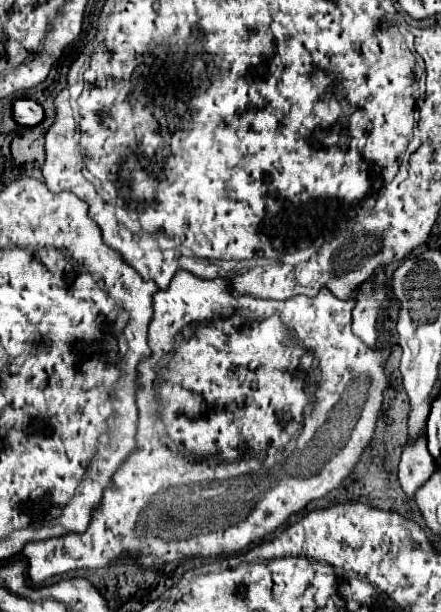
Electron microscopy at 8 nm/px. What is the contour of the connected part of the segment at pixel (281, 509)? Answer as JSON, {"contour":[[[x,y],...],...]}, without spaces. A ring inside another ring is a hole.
{"contour":[[[180,270],[180,272],[176,272],[176,276],[174,276],[174,278],[172,278],[172,282],[170,282],[170,286],[168,286],[168,290],[158,290],[158,292],[156,292],[156,294],[154,294],[154,318],[152,318],[152,324],[150,324],[150,336],[148,336],[148,342],[150,342],[150,348],[152,348],[152,350],[162,350],[162,354],[166,354],[166,358],[168,358],[168,356],[170,356],[170,354],[172,354],[172,352],[174,352],[174,338],[176,338],[176,336],[178,336],[178,334],[180,334],[180,332],[182,332],[182,328],[184,328],[184,326],[186,326],[186,324],[190,324],[190,322],[198,322],[198,324],[200,324],[200,322],[210,322],[210,324],[200,324],[200,326],[188,326],[188,328],[186,328],[186,330],[184,330],[184,336],[182,336],[182,342],[180,342],[180,344],[178,344],[178,350],[176,350],[176,352],[174,352],[174,354],[172,354],[172,356],[170,356],[170,362],[168,362],[168,368],[164,368],[164,370],[162,370],[162,386],[160,386],[160,400],[162,400],[162,402],[164,402],[164,416],[162,416],[162,418],[164,418],[164,424],[166,424],[166,430],[168,430],[168,436],[170,436],[170,438],[172,438],[172,440],[174,440],[174,442],[176,442],[176,446],[178,446],[178,452],[180,452],[180,454],[178,454],[178,452],[176,452],[176,450],[170,450],[170,440],[168,440],[168,436],[166,436],[166,432],[164,432],[164,426],[162,426],[162,422],[160,422],[160,420],[158,420],[158,414],[156,414],[156,412],[158,412],[158,410],[154,410],[154,408],[150,408],[150,406],[148,406],[148,402],[146,402],[146,392],[140,392],[140,398],[138,398],[138,406],[140,406],[140,422],[138,422],[138,450],[136,450],[136,452],[134,452],[134,454],[132,454],[132,456],[130,456],[130,458],[128,458],[128,460],[126,460],[126,462],[124,462],[124,464],[122,464],[122,468],[120,468],[120,470],[118,470],[118,472],[116,472],[116,474],[114,474],[114,486],[112,486],[112,488],[108,488],[108,490],[106,490],[106,492],[104,492],[104,500],[102,500],[102,508],[100,508],[100,510],[96,510],[96,512],[94,512],[94,516],[92,516],[92,522],[90,522],[90,526],[88,526],[88,530],[86,530],[86,532],[84,532],[84,534],[66,534],[66,536],[62,536],[62,538],[50,538],[50,540],[44,540],[44,542],[30,542],[30,544],[26,544],[26,546],[24,546],[24,550],[22,550],[22,554],[24,554],[24,558],[26,558],[26,562],[28,562],[28,576],[30,576],[30,580],[32,580],[32,584],[36,584],[36,586],[40,586],[40,584],[44,584],[44,582],[46,582],[46,580],[48,580],[48,578],[52,578],[52,576],[56,576],[56,574],[64,574],[64,572],[70,572],[70,570],[76,570],[76,568],[102,568],[102,566],[108,566],[108,564],[110,564],[110,562],[114,562],[114,560],[116,560],[116,558],[120,558],[120,556],[122,556],[122,552],[134,552],[134,554],[136,554],[136,556],[138,556],[138,566],[142,566],[142,568],[150,568],[150,566],[162,566],[162,564],[164,564],[164,562],[174,562],[174,560],[182,560],[182,558],[186,558],[186,556],[218,556],[218,554],[230,554],[230,552],[238,552],[238,550],[244,550],[244,548],[246,548],[246,546],[250,546],[250,544],[252,544],[252,542],[258,542],[258,540],[262,540],[262,538],[266,538],[266,536],[268,536],[268,534],[272,534],[272,532],[274,532],[274,530],[276,530],[276,528],[278,528],[278,526],[280,526],[280,524],[284,524],[284,522],[286,522],[286,520],[288,520],[288,518],[290,518],[290,516],[292,516],[292,514],[296,514],[296,512],[300,512],[300,510],[302,510],[302,508],[304,508],[304,506],[306,506],[306,504],[308,504],[308,502],[312,502],[312,500],[316,500],[316,498],[322,498],[322,496],[324,496],[324,494],[328,494],[328,492],[330,492],[330,490],[334,490],[334,488],[338,488],[338,486],[340,486],[340,484],[342,484],[342,480],[346,480],[346,478],[348,478],[348,476],[350,476],[350,472],[352,472],[352,468],[354,468],[354,466],[356,466],[356,462],[358,462],[358,460],[360,460],[360,454],[362,454],[362,452],[364,452],[364,448],[366,448],[366,446],[370,446],[370,438],[372,438],[372,432],[374,432],[374,428],[376,428],[376,418],[378,418],[378,412],[380,412],[380,408],[382,408],[382,392],[384,392],[384,388],[386,388],[386,374],[384,374],[384,362],[386,362],[386,358],[388,358],[388,352],[390,352],[390,346],[392,346],[392,340],[390,340],[390,338],[386,338],[386,340],[384,340],[384,342],[382,342],[382,346],[380,346],[380,348],[368,348],[368,346],[366,346],[366,344],[364,344],[364,342],[360,342],[360,338],[356,338],[356,336],[354,336],[354,334],[352,334],[352,330],[350,330],[350,324],[352,324],[352,316],[350,316],[350,312],[352,312],[352,308],[354,308],[354,304],[356,304],[356,292],[354,292],[354,296],[352,296],[352,298],[350,298],[350,300],[344,300],[344,302],[342,302],[342,300],[340,300],[340,298],[336,298],[336,296],[334,296],[334,294],[332,294],[332,292],[330,292],[330,290],[328,290],[328,288],[322,288],[322,290],[320,290],[320,294],[318,294],[318,296],[314,296],[314,298],[308,298],[308,296],[294,296],[294,298],[290,298],[290,300],[284,300],[284,302],[278,302],[278,300],[258,300],[258,298],[252,298],[252,296],[240,296],[240,298],[234,298],[234,296],[232,296],[232,294],[230,294],[230,292],[228,292],[228,290],[230,290],[230,288],[228,288],[228,282],[226,282],[226,280],[222,280],[222,278],[216,278],[216,280],[202,280],[202,278],[198,278],[198,276],[194,276],[194,274],[190,274],[190,272],[186,272],[186,270],[184,270],[184,272],[182,272],[182,270]],[[254,314],[288,314],[288,316],[290,316],[290,324],[288,324],[288,330],[290,330],[290,332],[296,332],[296,334],[298,334],[298,336],[304,336],[304,338],[302,338],[302,340],[306,340],[306,342],[300,342],[300,344],[302,344],[302,346],[306,346],[306,344],[308,344],[308,346],[306,346],[306,348],[302,348],[302,346],[300,346],[300,344],[296,344],[296,342],[294,342],[294,340],[292,340],[292,336],[290,336],[290,332],[288,332],[288,330],[286,330],[286,328],[284,328],[284,324],[282,324],[282,322],[280,322],[280,320],[278,320],[278,316],[272,316],[272,318],[268,318],[268,320],[266,320],[266,324],[264,324],[264,322],[254,322],[254,318],[252,318],[252,316],[254,316]],[[298,356],[302,356],[302,357],[301,357],[301,359],[300,359],[300,361],[299,361],[299,366],[298,366],[298,368],[290,368],[290,366],[292,366],[292,362],[298,362]],[[184,454],[194,454],[194,456],[206,456],[206,458],[210,458],[210,462],[198,462],[198,458],[186,458],[186,456],[184,456]],[[276,472],[300,472],[300,474],[292,474],[292,476],[288,476],[288,474],[284,474],[284,476],[280,476],[280,480],[276,480]]]}

